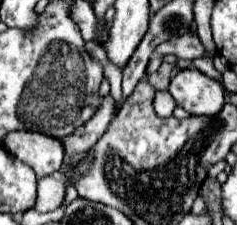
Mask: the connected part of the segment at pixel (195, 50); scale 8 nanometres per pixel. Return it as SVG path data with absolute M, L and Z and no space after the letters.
M191 30L185 32L185 34L181 34L181 36L173 36L173 38L169 38L167 42L159 44L159 46L155 48L155 52L159 52L161 56L173 54L173 56L177 56L177 58L189 60L195 60L197 56L205 56L203 45L199 42L197 34L191 32Z

